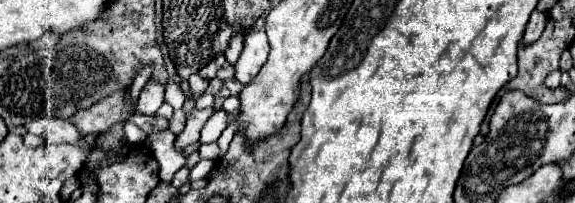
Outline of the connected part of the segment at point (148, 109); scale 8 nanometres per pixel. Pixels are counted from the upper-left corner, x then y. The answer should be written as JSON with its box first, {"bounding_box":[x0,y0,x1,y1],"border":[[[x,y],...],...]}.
{"bounding_box":[136,79,164,115],"border":[[[150,79],[146,87],[142,89],[138,103],[136,103],[136,113],[140,115],[156,115],[158,107],[164,103],[164,85]]]}

